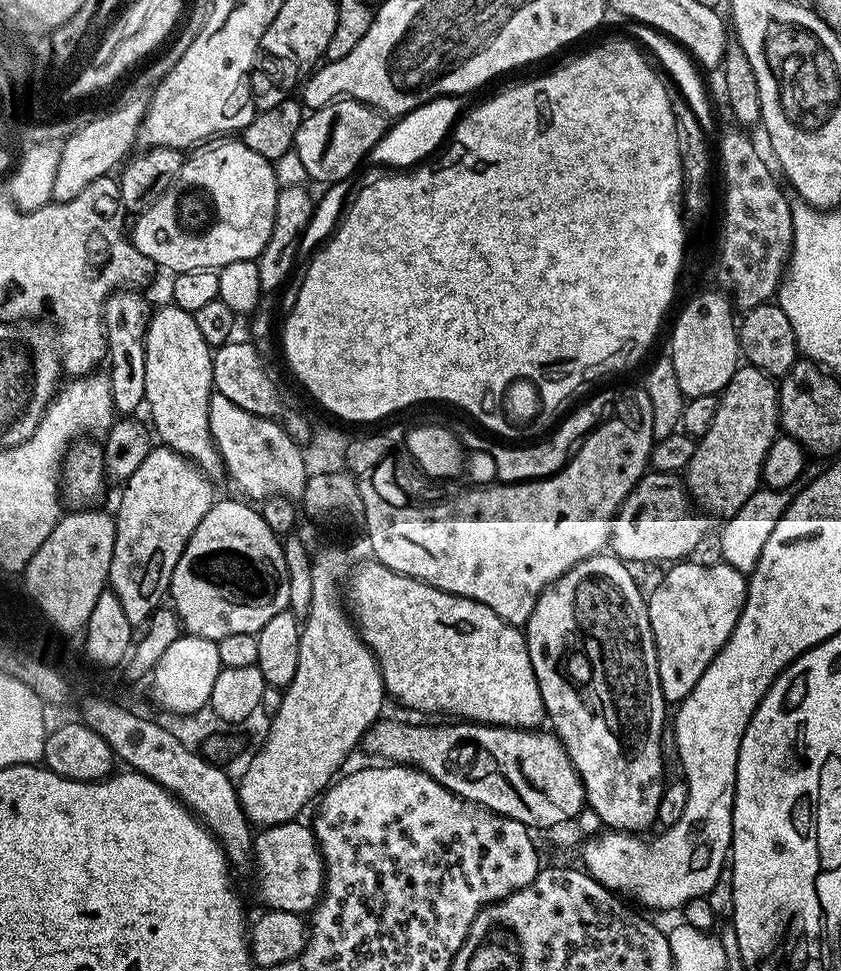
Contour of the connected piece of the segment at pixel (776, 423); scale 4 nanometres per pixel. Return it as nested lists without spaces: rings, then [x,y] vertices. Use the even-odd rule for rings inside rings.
[[[751,366],[743,367],[737,367],[733,371],[731,382],[719,393],[718,414],[714,414],[714,422],[708,433],[699,437],[694,458],[690,458],[686,469],[686,487],[693,501],[705,513],[717,512],[720,518],[734,515],[761,487],[764,459],[770,446],[776,441],[780,428],[780,390],[777,381],[762,370]]]

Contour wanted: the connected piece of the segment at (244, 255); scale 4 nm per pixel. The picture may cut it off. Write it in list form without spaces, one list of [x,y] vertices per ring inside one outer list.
[[[243,139],[225,140],[228,140],[225,144],[216,144],[197,156],[189,155],[169,188],[148,209],[135,217],[136,225],[133,228],[131,225],[132,245],[161,269],[169,268],[169,273],[203,268],[219,270],[230,262],[256,260],[270,238],[270,230],[274,230],[278,185],[273,161],[250,150]]]

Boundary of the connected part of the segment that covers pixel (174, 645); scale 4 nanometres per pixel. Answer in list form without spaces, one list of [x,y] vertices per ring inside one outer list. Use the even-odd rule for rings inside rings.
[[[181,634],[167,646],[151,672],[152,700],[176,716],[188,716],[199,708],[207,709],[210,690],[214,690],[214,678],[218,678],[221,667],[217,641]]]

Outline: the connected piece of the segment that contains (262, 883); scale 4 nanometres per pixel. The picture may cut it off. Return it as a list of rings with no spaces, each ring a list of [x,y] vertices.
[[[307,823],[274,824],[254,836],[254,879],[269,909],[311,913],[324,890],[324,858]]]

